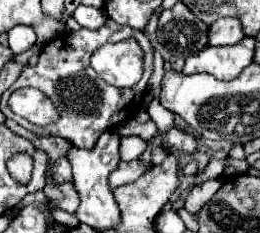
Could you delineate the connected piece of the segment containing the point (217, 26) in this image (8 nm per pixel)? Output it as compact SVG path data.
M221 18L221 20L215 20L215 22L209 26L207 46L237 44L239 40L243 40L243 30L241 30L241 22L239 22L239 20Z

